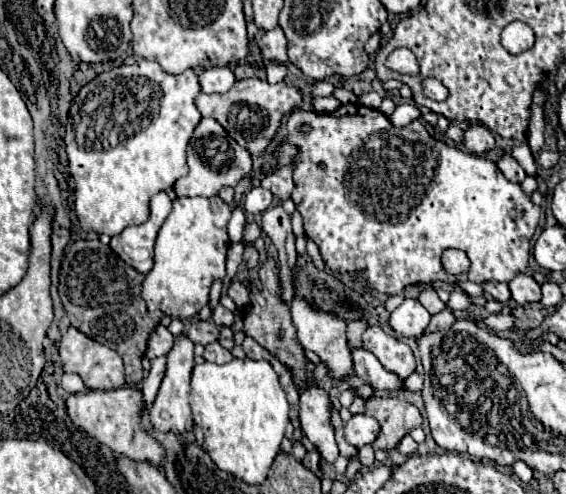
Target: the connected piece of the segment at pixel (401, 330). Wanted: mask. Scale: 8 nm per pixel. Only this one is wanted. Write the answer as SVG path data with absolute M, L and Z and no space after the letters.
M405 298L399 308L395 308L389 316L389 326L403 338L419 338L427 324L431 320L431 314L417 304L413 298Z

